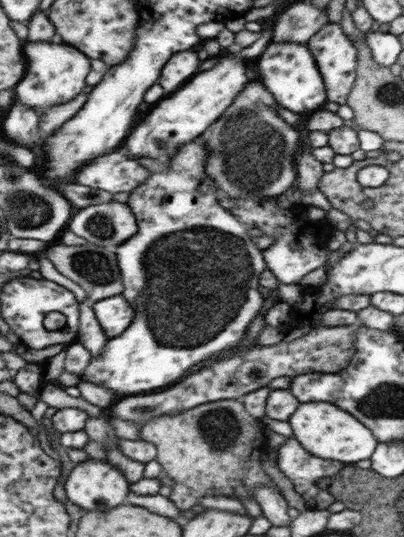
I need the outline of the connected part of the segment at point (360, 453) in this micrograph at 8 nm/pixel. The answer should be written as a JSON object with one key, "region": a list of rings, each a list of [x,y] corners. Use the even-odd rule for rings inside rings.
{"region":[[[312,402],[312,404],[300,404],[294,414],[287,421],[292,429],[292,436],[299,445],[318,458],[334,460],[343,465],[354,464],[358,460],[366,460],[372,454],[374,446],[377,446],[375,435],[369,427],[356,422],[348,412],[338,410],[336,406],[328,402]]]}

